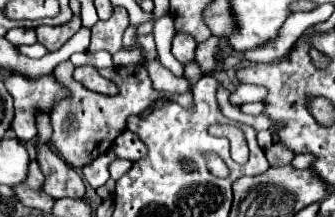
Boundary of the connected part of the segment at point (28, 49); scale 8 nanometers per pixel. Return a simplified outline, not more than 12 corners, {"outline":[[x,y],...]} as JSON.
{"outline":[[41,43],[17,45],[17,51],[25,57],[39,59],[49,53]]}

